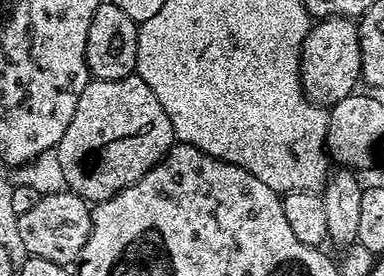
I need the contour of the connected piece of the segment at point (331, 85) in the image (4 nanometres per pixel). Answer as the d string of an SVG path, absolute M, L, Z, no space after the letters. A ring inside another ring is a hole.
M329 16L312 23L303 39L303 54L299 58L299 75L303 81L303 93L308 100L320 106L341 102L360 87L363 67L359 29L354 19L346 16Z

